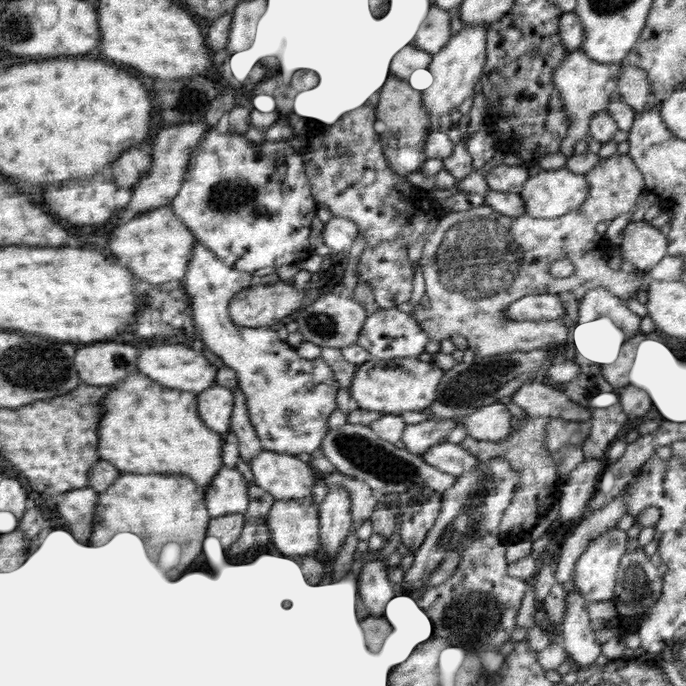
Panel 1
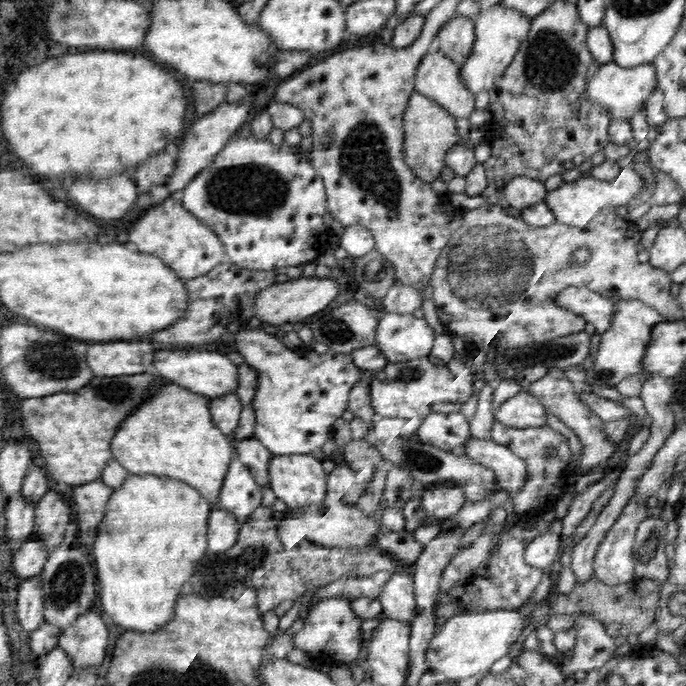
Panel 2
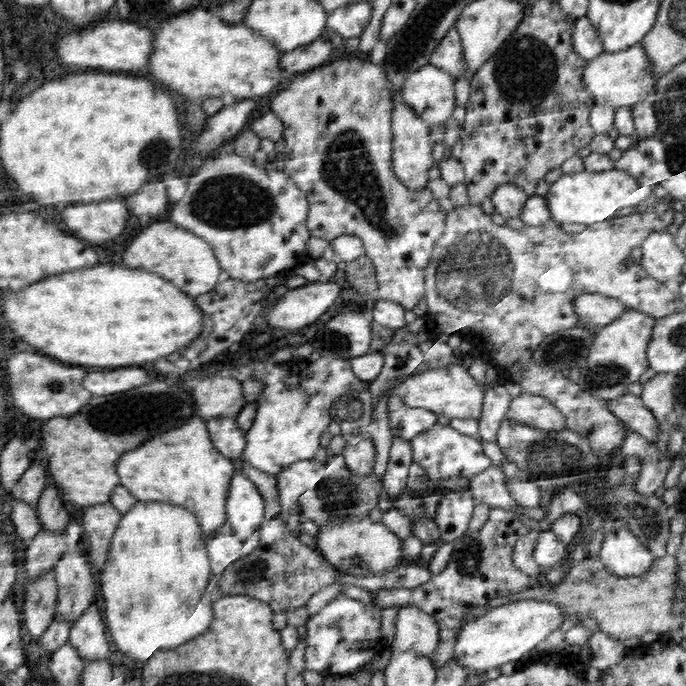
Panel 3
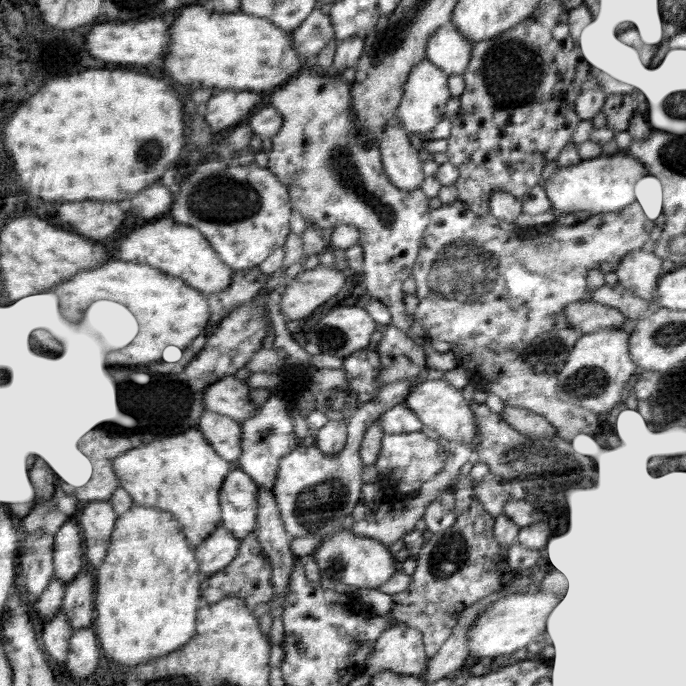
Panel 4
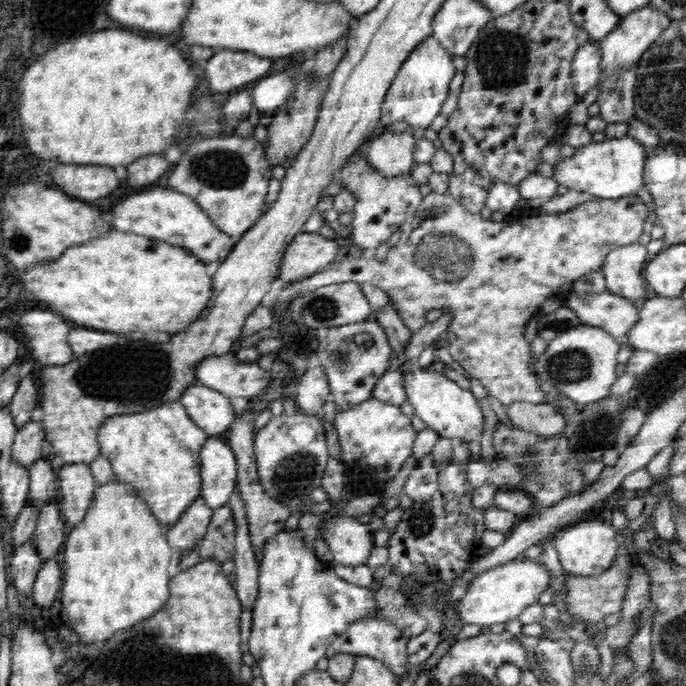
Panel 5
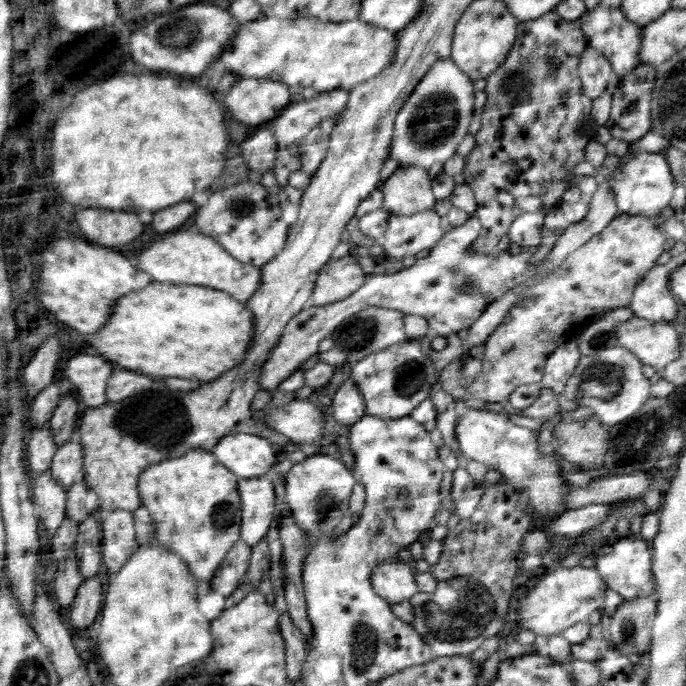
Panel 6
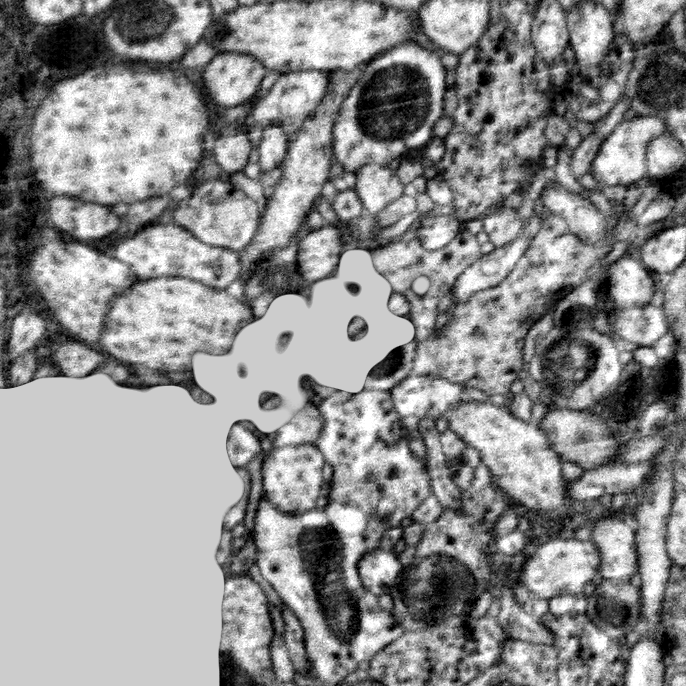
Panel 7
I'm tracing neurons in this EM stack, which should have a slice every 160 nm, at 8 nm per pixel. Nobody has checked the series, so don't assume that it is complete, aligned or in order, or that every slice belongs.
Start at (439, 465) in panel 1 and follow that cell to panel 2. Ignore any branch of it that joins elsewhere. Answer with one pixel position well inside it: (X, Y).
(511, 471)

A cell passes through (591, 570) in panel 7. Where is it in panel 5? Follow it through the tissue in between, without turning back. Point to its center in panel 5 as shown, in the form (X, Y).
(499, 596)

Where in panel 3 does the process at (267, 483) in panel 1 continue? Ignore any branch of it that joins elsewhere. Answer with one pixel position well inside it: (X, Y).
(328, 493)

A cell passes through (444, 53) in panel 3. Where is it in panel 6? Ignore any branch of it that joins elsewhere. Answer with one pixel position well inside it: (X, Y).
(486, 31)

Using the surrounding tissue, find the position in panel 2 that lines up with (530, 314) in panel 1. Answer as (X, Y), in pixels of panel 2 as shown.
(550, 302)

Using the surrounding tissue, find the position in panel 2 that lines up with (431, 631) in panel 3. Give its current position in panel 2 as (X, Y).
(426, 625)

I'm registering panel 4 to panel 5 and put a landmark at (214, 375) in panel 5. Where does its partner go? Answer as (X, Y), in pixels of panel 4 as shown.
(239, 410)

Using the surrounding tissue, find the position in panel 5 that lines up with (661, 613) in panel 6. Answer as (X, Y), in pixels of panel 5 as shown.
(625, 599)

